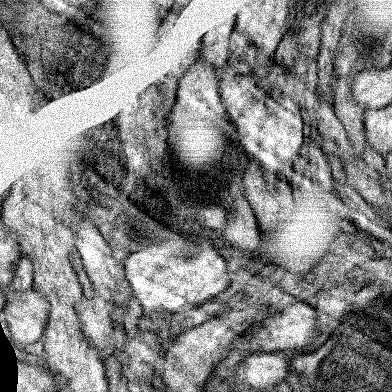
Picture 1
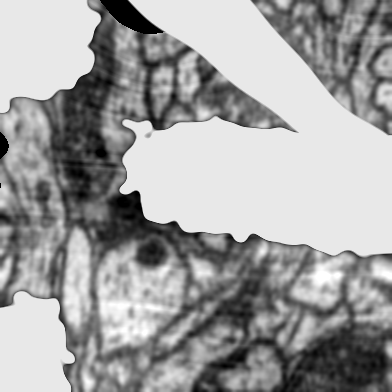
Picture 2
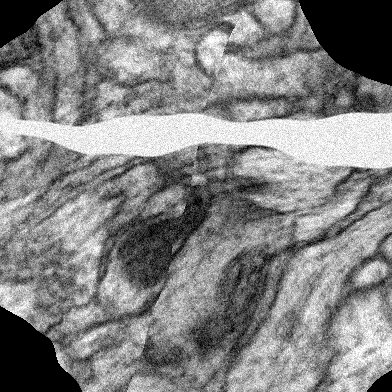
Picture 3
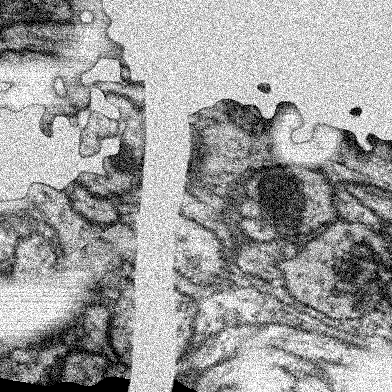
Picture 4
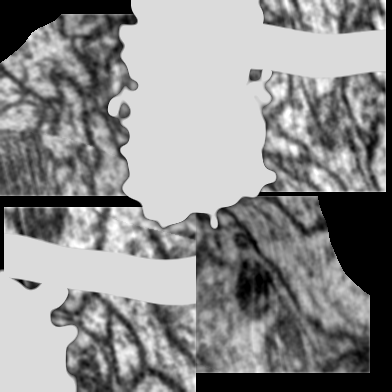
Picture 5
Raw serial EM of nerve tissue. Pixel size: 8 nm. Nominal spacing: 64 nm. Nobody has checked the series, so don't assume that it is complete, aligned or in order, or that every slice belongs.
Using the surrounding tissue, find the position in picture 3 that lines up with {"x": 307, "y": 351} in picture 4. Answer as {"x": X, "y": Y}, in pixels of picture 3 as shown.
{"x": 17, "y": 187}

